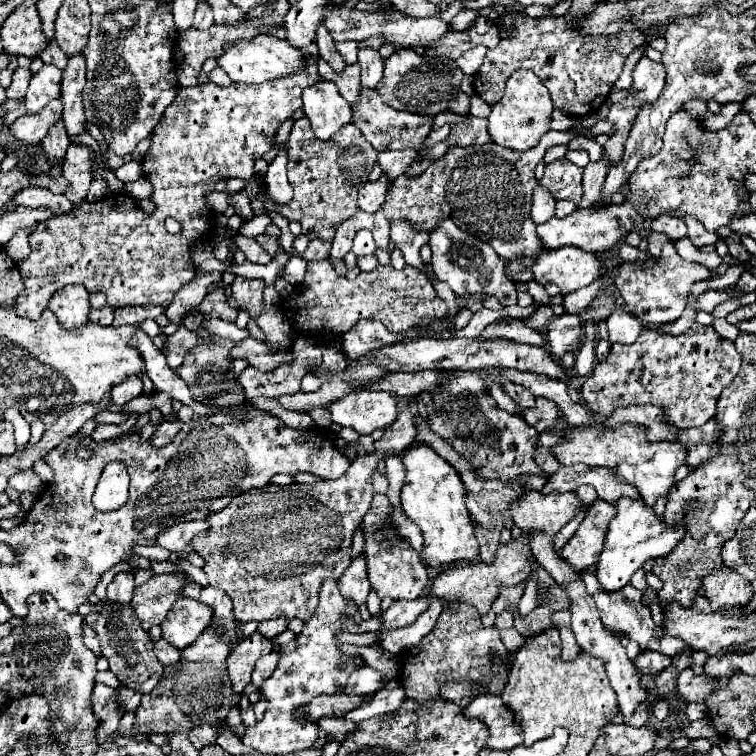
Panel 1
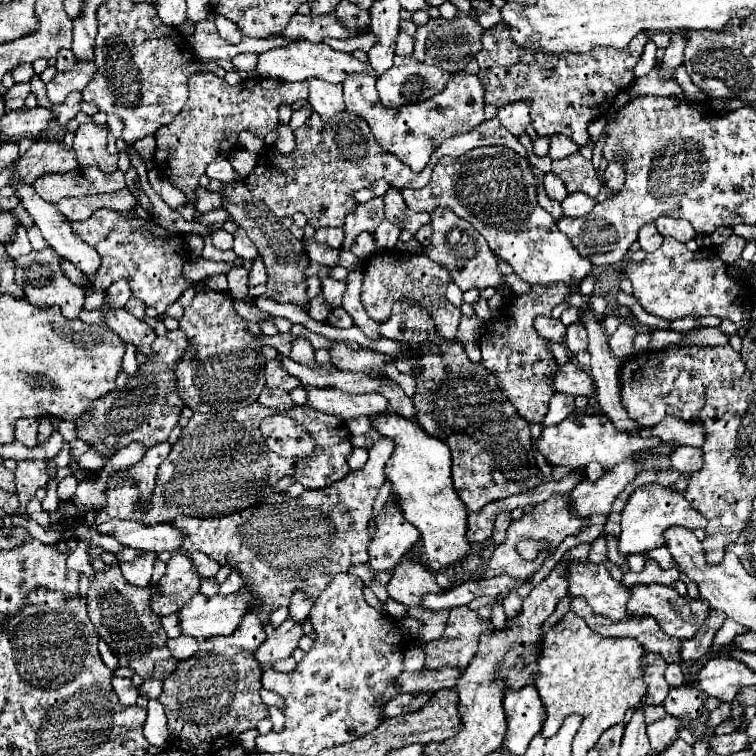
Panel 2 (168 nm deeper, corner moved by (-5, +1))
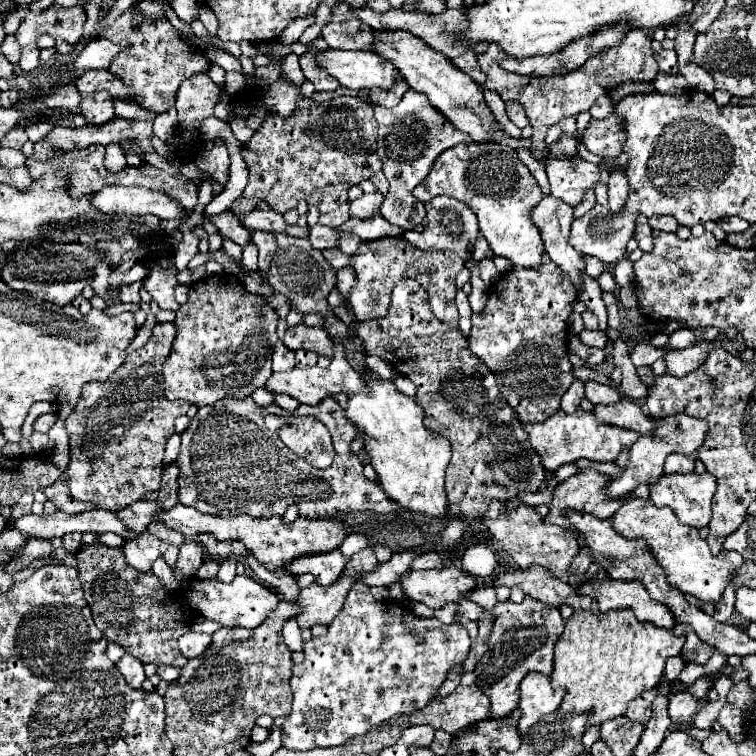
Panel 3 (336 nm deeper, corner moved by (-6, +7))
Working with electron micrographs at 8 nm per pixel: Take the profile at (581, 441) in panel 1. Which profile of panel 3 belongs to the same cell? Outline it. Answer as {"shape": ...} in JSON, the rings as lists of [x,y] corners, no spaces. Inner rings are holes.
{"shape":[[[577,408],[573,414],[565,414],[559,410],[557,414],[549,416],[545,422],[539,424],[523,424],[525,432],[529,434],[531,448],[541,456],[541,464],[545,470],[555,472],[559,466],[575,462],[579,458],[597,460],[597,462],[613,462],[621,450],[629,448],[637,440],[637,432],[599,424],[593,412],[583,412]]]}

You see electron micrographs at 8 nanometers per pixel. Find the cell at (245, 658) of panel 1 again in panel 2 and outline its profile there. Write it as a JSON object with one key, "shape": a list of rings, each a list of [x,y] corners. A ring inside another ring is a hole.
{"shape":[[[288,616],[270,638],[266,638],[258,650],[254,650],[254,658],[260,664],[270,664],[274,660],[280,658],[288,658],[292,654],[292,650],[298,646],[298,640],[302,636],[302,628],[300,624],[292,622],[292,618]]]}

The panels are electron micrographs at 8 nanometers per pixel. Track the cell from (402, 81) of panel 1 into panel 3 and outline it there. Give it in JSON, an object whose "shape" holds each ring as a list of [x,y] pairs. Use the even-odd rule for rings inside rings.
{"shape":[[[399,80],[399,84],[395,84],[395,90],[391,90],[391,92],[381,90],[381,88],[373,88],[369,92],[369,100],[371,100],[371,104],[379,104],[379,106],[385,106],[385,108],[393,108],[393,106],[399,104],[399,100],[407,92],[407,88],[409,86],[403,80]]]}

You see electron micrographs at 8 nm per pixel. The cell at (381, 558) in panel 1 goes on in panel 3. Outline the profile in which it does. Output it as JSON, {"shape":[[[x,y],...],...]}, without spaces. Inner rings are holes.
{"shape":[[[447,566],[441,570],[417,570],[401,576],[401,586],[411,600],[423,602],[429,608],[441,608],[449,602],[459,602],[467,592],[477,588],[477,578]]]}

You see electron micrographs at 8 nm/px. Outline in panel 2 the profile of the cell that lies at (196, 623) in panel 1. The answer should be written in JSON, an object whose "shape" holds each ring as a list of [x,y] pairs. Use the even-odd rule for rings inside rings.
{"shape":[[[246,590],[232,596],[216,594],[212,598],[196,594],[178,612],[180,632],[186,636],[194,636],[196,640],[228,636],[238,628],[238,622],[252,604],[254,596]]]}

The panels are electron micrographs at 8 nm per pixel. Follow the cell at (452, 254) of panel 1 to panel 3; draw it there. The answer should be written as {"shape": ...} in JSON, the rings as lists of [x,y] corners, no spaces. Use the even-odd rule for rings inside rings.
{"shape":[[[437,196],[425,204],[425,210],[427,210],[425,230],[423,232],[405,232],[403,236],[419,250],[453,250],[453,252],[461,254],[461,258],[467,258],[467,244],[475,242],[477,234],[479,234],[477,216],[471,212],[471,208],[455,198]]]}

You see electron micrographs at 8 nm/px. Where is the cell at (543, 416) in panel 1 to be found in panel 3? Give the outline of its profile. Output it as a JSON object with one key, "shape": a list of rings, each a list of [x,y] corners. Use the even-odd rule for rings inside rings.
{"shape":[[[575,380],[575,382],[569,386],[569,390],[563,394],[563,398],[561,398],[561,410],[567,412],[567,414],[575,412],[575,410],[579,408],[579,404],[581,404],[583,398],[585,398],[583,382],[581,382],[581,380]]]}

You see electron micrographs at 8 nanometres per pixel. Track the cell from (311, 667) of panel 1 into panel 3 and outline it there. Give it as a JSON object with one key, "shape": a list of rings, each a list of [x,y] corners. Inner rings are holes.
{"shape":[[[361,582],[355,584],[347,594],[341,612],[327,626],[327,634],[313,636],[305,642],[305,660],[293,666],[293,712],[281,728],[283,746],[289,750],[341,746],[349,738],[365,734],[371,726],[381,724],[383,720],[425,708],[437,696],[451,666],[461,664],[467,658],[469,646],[471,638],[461,624],[443,624],[435,618],[419,618],[403,604],[393,600],[375,600],[369,586]]]}

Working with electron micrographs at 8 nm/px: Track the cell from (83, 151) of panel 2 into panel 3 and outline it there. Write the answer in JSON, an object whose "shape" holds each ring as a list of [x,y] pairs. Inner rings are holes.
{"shape":[[[103,92],[95,96],[83,96],[81,98],[81,114],[87,118],[89,124],[105,124],[115,116],[113,110],[113,98]]]}

